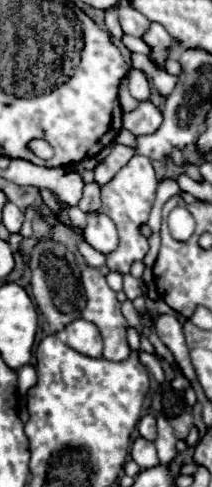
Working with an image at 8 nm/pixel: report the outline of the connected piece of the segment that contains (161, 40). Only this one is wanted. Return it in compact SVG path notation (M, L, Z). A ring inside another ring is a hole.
M149 23L149 29L143 33L141 39L149 45L157 45L157 49L163 47L163 61L167 59L169 45L171 45L171 35L167 33L167 29L161 23Z

